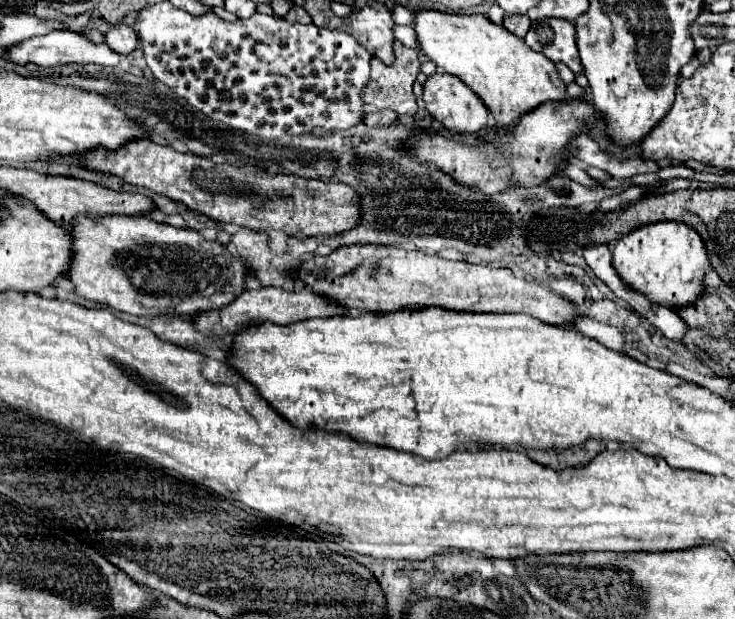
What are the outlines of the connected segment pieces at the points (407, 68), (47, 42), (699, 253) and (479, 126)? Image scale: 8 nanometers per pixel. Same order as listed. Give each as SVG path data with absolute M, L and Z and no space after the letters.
M396 41L394 55L396 55L396 61L390 67L378 59L372 59L372 77L370 77L370 85L364 93L364 101L378 109L392 109L398 115L416 115L418 105L416 105L416 97L412 93L412 85L416 81L416 75L420 73L418 53L414 49L404 47L400 41Z
M54 31L46 37L26 39L22 43L12 45L12 47L6 47L2 51L2 59L12 61L14 65L34 63L38 67L56 67L56 65L66 65L66 63L100 63L100 65L106 65L106 67L118 65L118 53L114 53L106 43L94 45L84 35L74 33L74 31Z
M658 221L636 227L634 233L626 233L616 241L614 267L634 291L650 297L654 303L674 307L698 297L698 289L704 289L704 269L710 267L710 261L702 237L692 227L677 221Z
M434 73L432 77L428 77L428 81L424 83L424 103L428 113L446 129L454 129L458 133L480 133L486 127L488 111L484 109L482 99L450 73Z

